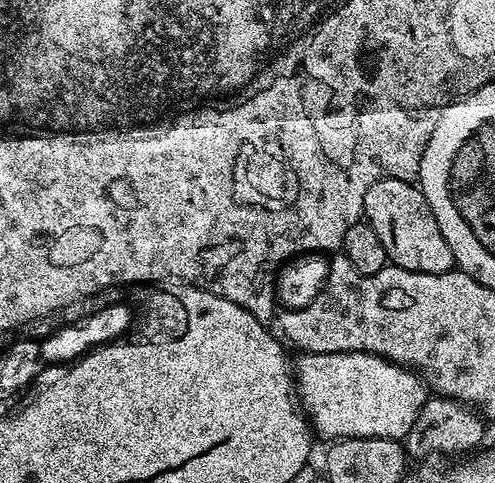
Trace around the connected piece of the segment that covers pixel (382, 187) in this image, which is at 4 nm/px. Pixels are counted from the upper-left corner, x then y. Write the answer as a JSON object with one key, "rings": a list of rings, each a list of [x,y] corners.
{"rings":[[[378,179],[365,193],[363,210],[369,226],[381,237],[388,260],[406,271],[445,273],[455,267],[455,258],[429,209],[427,199],[415,183],[400,179]]]}

